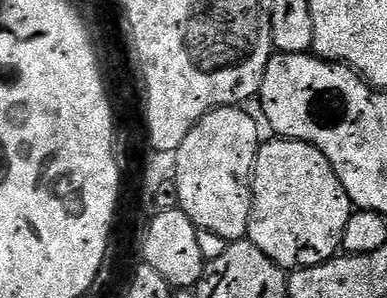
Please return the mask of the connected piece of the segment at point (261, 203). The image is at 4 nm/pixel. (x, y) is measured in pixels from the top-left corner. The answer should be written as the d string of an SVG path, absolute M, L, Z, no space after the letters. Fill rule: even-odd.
M273 137L271 141L265 141L261 145L260 150L256 153L256 163L252 169L252 211L250 212L250 220L248 221L247 241L255 244L266 256L270 256L270 260L274 260L274 264L278 264L281 270L285 272L305 270L311 266L321 266L324 262L329 262L341 253L344 245L346 224L352 219L354 213L352 201L350 200L350 196L346 196L346 188L342 188L342 184L338 180L334 168L330 168L330 160L326 160L326 156L322 156L322 152L318 152L318 148L314 148L310 144L299 142L293 138Z

